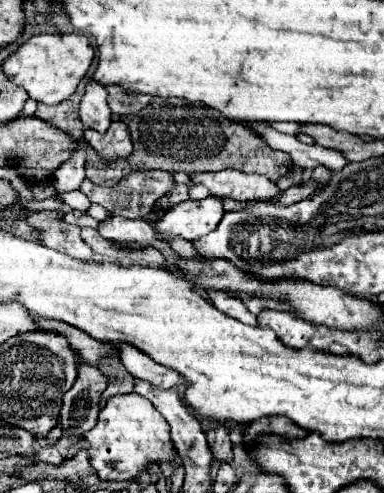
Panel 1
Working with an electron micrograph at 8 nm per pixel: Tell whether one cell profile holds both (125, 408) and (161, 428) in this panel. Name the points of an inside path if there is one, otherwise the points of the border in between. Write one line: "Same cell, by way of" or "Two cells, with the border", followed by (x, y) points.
Same cell, by way of (144, 412)

